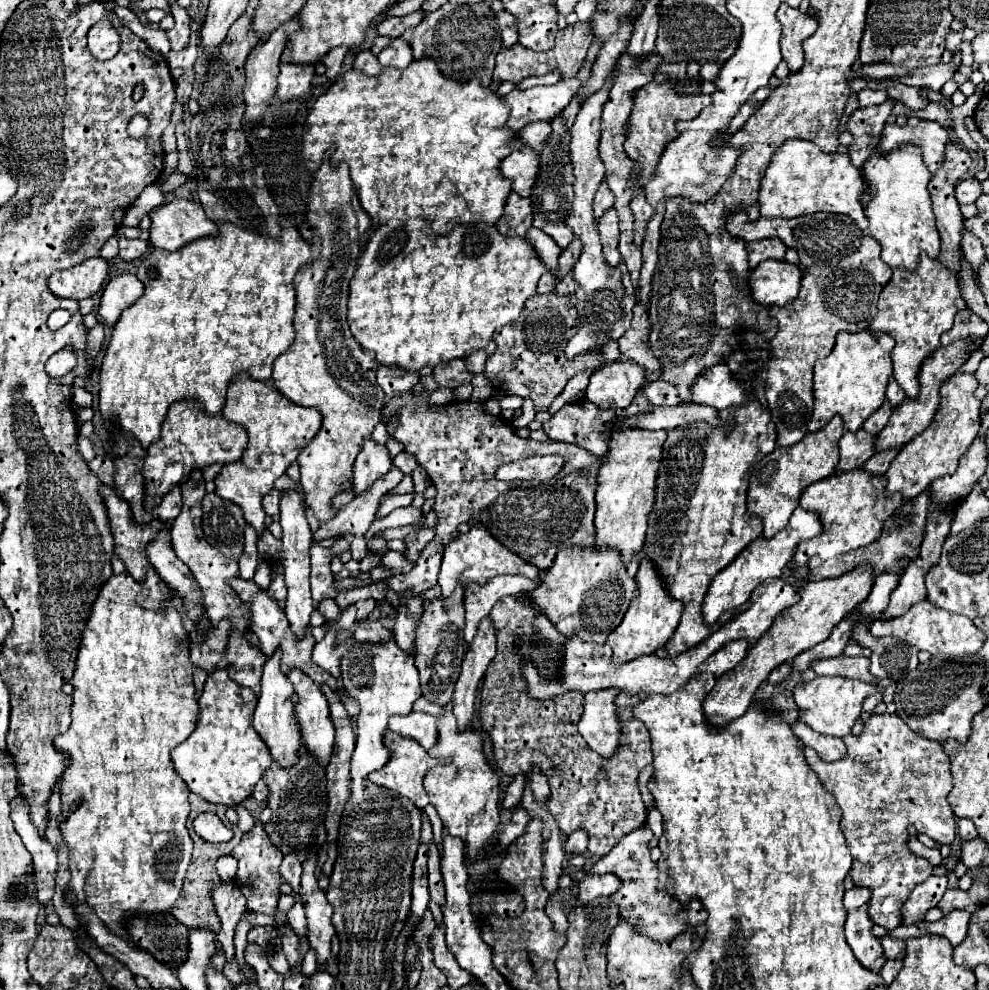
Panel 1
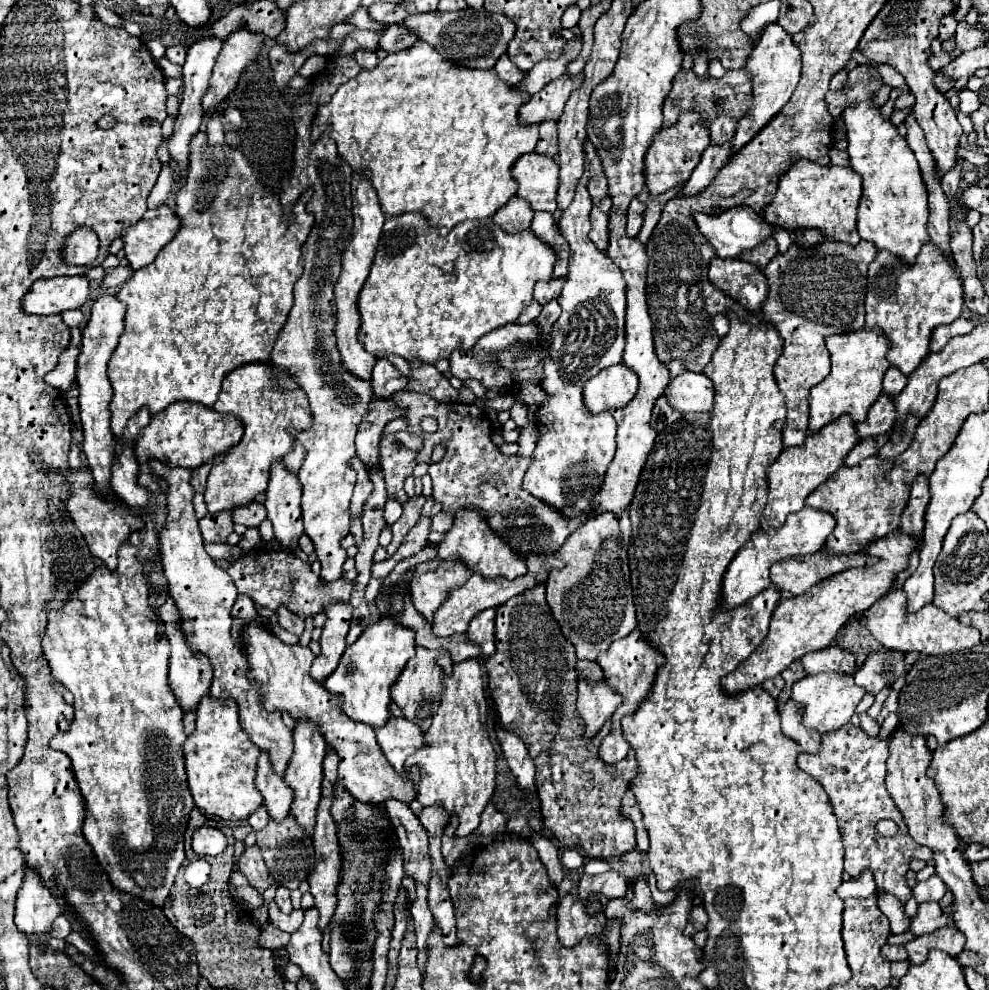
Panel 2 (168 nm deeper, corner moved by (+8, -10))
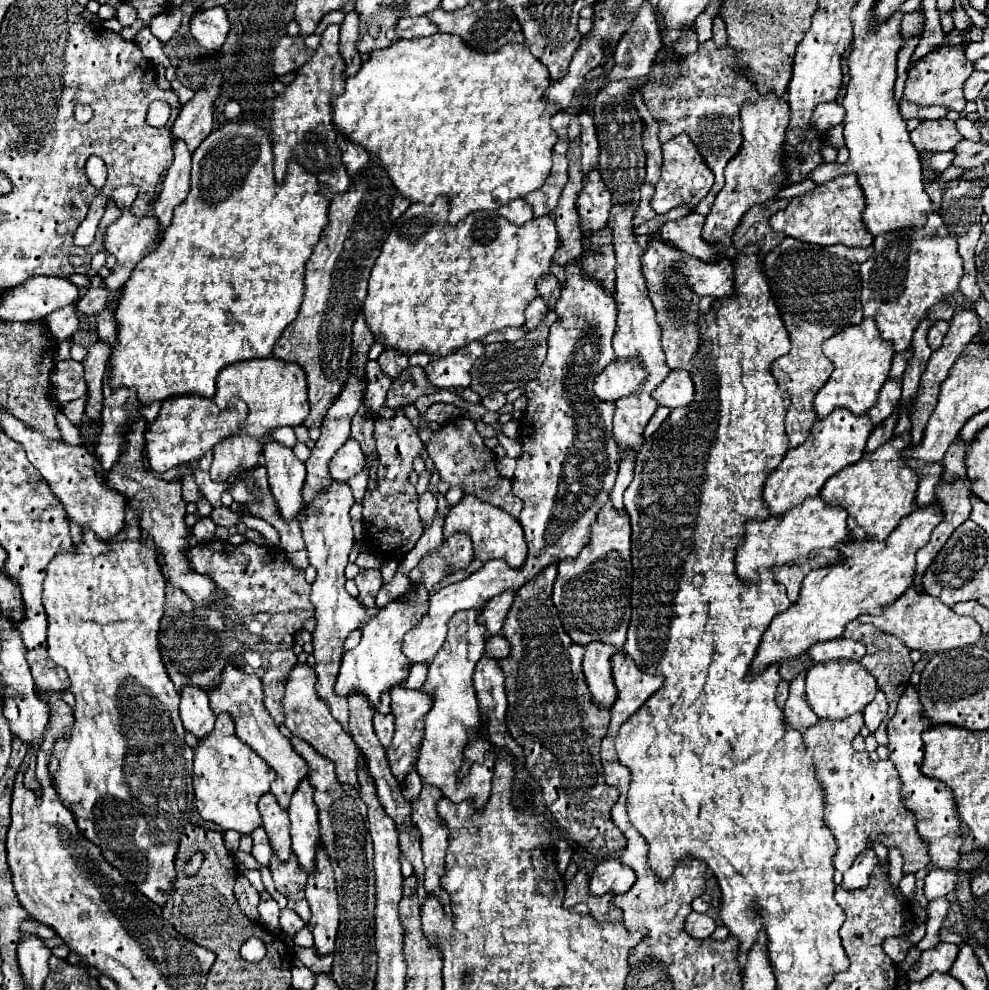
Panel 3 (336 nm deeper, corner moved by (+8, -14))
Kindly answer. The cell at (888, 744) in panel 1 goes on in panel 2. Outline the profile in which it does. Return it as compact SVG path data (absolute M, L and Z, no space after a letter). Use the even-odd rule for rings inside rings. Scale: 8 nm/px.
M847 723L839 731L823 735L823 747L819 749L819 755L799 753L797 765L817 783L821 783L825 793L829 795L833 813L839 819L839 829L845 845L845 871L851 877L859 877L865 869L869 869L875 877L877 893L891 893L901 901L901 905L905 905L913 895L905 877L909 871L911 857L925 857L925 861L929 861L933 857L933 851L921 847L907 833L905 819L885 787L887 757L889 737L871 737L861 727ZM879 819L893 819L899 825L899 833L895 837L881 837L875 831L875 823Z

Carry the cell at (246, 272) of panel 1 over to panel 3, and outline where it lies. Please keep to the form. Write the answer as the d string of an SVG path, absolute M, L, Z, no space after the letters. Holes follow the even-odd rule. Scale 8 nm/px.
M229 121L223 127L215 129L193 153L193 169L191 169L191 193L189 197L175 207L175 215L171 225L167 227L163 241L155 251L143 257L131 275L131 279L123 287L123 295L119 299L115 319L117 319L117 345L113 347L111 359L111 387L131 387L137 391L137 399L141 405L151 405L155 399L165 401L175 395L201 395L207 399L215 397L215 379L217 373L231 363L269 357L271 347L283 333L283 329L295 319L305 293L305 263L321 239L321 233L327 225L327 209L329 201L319 193L319 181L309 175L301 163L291 159L289 169L285 173L285 181L279 185L273 175L273 143L265 129L255 123L237 123Z

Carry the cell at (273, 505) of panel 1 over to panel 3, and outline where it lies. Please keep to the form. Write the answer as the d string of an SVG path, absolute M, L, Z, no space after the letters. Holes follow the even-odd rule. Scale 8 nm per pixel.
M225 507L213 509L209 517L213 519L215 525L221 525L221 527L231 527L231 525L239 523L239 513L233 513L231 509L225 509Z

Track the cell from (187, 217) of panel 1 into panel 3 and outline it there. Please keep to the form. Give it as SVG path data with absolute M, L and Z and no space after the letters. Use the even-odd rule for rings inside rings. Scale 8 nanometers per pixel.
M123 211L121 219L115 221L115 223L111 223L111 225L105 229L105 239L103 239L105 251L117 257L117 263L115 263L115 267L111 269L111 275L103 279L105 287L107 287L109 291L117 291L117 289L131 277L133 267L139 263L139 259L145 257L147 253L151 253L151 251L159 245L159 241L161 241L161 231L159 231L159 223L157 223L157 219L155 219L153 215L135 217L135 215L131 215L129 211Z

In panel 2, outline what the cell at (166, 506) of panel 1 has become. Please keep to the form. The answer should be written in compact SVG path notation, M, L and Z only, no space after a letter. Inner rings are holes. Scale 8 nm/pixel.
M101 295L101 297L95 299L91 319L89 319L87 327L83 329L83 347L81 347L81 355L77 359L77 385L79 385L79 393L81 393L79 395L79 407L81 407L81 423L83 423L83 435L85 435L83 453L87 457L93 479L95 479L95 483L99 487L101 499L115 501L119 507L123 507L131 515L145 519L147 517L145 509L135 509L135 507L127 505L111 489L111 467L113 467L113 461L115 461L115 437L113 437L113 433L109 429L111 385L109 385L109 377L107 377L107 363L109 363L111 353L117 347L119 335L125 329L125 325L123 325L125 309L127 307L115 295Z

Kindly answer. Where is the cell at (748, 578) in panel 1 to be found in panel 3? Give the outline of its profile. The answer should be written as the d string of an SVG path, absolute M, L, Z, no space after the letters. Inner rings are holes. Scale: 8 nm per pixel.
M811 497L807 503L785 511L783 515L771 515L765 521L749 521L743 547L737 551L735 569L743 581L757 581L759 567L773 567L775 563L803 561L815 549L835 547L839 541L851 541L847 531L847 511L841 505L827 505L821 497Z

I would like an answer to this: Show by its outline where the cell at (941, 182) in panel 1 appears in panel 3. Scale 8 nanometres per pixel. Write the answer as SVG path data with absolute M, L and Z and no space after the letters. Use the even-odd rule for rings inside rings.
M909 13L903 17L903 33L919 33L921 31L923 13Z

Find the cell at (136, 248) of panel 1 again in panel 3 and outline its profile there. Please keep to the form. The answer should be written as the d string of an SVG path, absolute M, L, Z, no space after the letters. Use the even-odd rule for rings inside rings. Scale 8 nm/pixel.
M97 275L97 277L93 277L89 291L77 301L77 309L83 315L97 315L105 309L107 301L109 301L109 291L103 287L101 277Z

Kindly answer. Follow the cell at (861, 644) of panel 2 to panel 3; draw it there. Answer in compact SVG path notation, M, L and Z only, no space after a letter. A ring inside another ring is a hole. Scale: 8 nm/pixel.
M851 621L851 623L847 625L843 637L855 639L855 641L863 641L863 643L867 645L867 653L865 653L865 657L863 657L861 661L863 661L863 665L875 675L877 685L879 685L879 689L885 693L887 703L889 703L887 719L881 723L881 727L879 727L877 733L875 733L877 743L883 745L883 747L887 747L887 743L889 743L889 741L887 741L887 721L893 717L895 707L897 707L897 701L899 701L901 693L907 689L909 677L911 677L911 673L913 673L913 661L911 661L911 657L909 657L911 651L909 651L909 647L907 647L901 639L897 639L897 637L893 637L893 635L887 635L887 633L883 633L883 631L877 631L873 625L861 625L859 621Z

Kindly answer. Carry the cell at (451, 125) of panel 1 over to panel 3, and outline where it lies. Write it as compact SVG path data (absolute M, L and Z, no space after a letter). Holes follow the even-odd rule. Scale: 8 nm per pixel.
M435 33L429 37L417 37L417 39L399 39L399 41L393 41L385 49L373 51L369 59L363 63L361 71L345 81L345 93L333 99L333 121L335 121L335 127L341 133L345 133L347 139L351 139L351 143L359 143L371 155L381 157L381 163L383 167L387 167L391 181L395 183L399 193L411 199L411 203L429 205L439 195L447 195L449 207L451 207L449 223L457 225L463 217L467 217L473 211L479 211L479 209L495 211L503 203L509 203L511 199L517 199L517 197L525 197L527 193L539 189L545 183L551 171L553 145L557 143L557 133L553 131L549 121L555 113L561 111L561 107L557 107L555 103L545 101L545 91L549 83L551 83L551 77L549 77L547 67L543 67L543 63L535 55L531 55L531 51L527 51L525 45L519 45L519 43L507 43L493 53L479 53L467 47L459 35L449 35L449 33Z

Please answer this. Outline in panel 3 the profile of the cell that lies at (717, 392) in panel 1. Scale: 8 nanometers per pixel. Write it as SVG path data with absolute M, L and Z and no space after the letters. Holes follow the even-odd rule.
M675 369L667 375L667 379L651 393L651 397L669 409L675 407L685 407L691 403L691 399L695 397L695 387L691 383L691 375L689 371L683 369Z

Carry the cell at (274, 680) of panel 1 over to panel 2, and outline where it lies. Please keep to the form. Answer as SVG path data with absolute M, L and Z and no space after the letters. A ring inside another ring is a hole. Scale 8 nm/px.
M261 751L259 761L257 761L257 777L255 777L255 787L263 795L263 803L275 821L283 821L283 817L289 813L291 803L293 803L293 791L285 783L283 775L275 773L271 767L271 761L267 757L267 751Z

